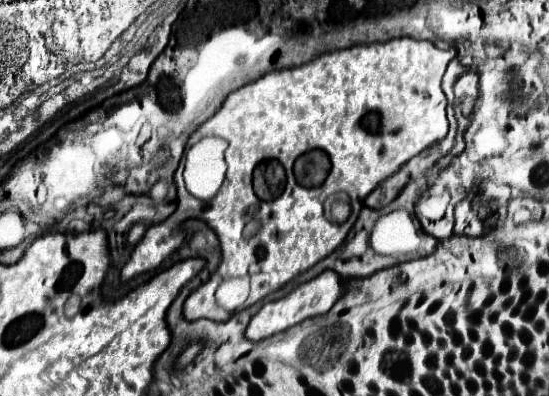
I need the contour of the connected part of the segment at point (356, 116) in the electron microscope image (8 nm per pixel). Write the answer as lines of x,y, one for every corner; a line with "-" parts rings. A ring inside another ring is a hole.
399,37
391,39
385,43
371,43
371,45
355,45
349,49
341,51
331,51
315,57
313,61
299,65
299,67
287,67
279,71
269,71
261,79
233,91
227,95
223,105
217,109
217,113
207,119
203,125
191,133
191,141
199,141
199,137
215,135
223,137
229,141
229,151
227,151
227,177
219,193
211,201
199,201
197,197
191,197
183,185
183,163
175,171
175,185
179,193
177,209
175,213
165,219
163,223
147,229
135,251
167,251
175,249
171,243
165,243
167,237
169,241
175,239
175,231
179,225
187,219
201,219
205,221
217,235
219,245
221,245
221,265
217,271
205,281
199,289
195,289
185,305
183,305
183,315
187,321
197,321
197,319
213,319
213,321
227,321
227,311
217,305
215,301
215,289
219,283
229,277
229,251
237,251
239,243
245,251
251,251
255,259
261,265
261,271
251,277
251,293
273,293
287,281
291,281
295,275
307,271
327,255
331,255
347,237
349,229
353,227
365,197
391,173
395,173
401,165
405,165
411,157
419,155
423,149
431,147
433,143
441,141
447,135
449,121
445,115
447,107
447,97
441,89
441,77
449,65
449,61
457,55
457,49
439,49
431,41
417,41
413,37
-
369,113
379,113
383,117
383,127
381,129
365,129
361,125
361,119
-
265,159
279,159
281,165
285,165
287,171
287,189
283,191
281,197
275,201
263,201
253,193
253,169
265,161
-
337,191
347,191
355,199
355,213
343,223
335,225
329,223
323,215
323,201
337,193
-
259,219
261,221
261,233
253,239
243,237
243,227
251,221
-
153,235
153,243
159,243
161,247
149,247
149,237

